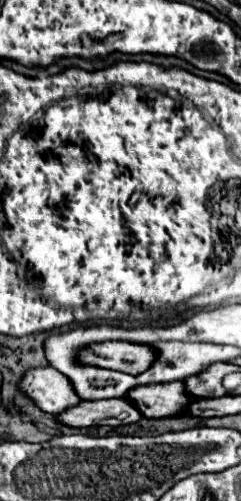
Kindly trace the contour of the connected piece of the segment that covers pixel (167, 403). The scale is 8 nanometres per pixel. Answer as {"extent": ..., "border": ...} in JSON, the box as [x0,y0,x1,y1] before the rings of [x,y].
{"extent":[124,381,192,419],"border":[[[180,381],[168,385],[136,387],[130,389],[124,397],[128,397],[128,401],[132,399],[132,405],[136,405],[144,417],[156,417],[156,419],[180,415],[192,401],[192,397],[184,393]]]}

